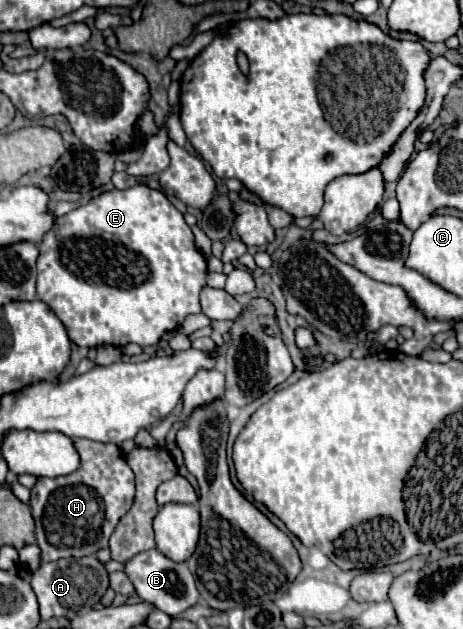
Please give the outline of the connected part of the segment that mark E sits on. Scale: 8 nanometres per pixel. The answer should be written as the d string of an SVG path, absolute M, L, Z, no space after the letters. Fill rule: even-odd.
M134 185L128 189L110 189L104 191L100 195L96 195L94 199L90 199L86 205L80 205L78 209L72 209L70 213L56 217L56 223L52 225L52 231L48 231L48 235L44 235L44 239L38 243L38 251L40 251L40 259L38 259L38 283L36 283L36 291L38 291L38 299L42 299L54 313L56 317L64 323L68 337L72 343L76 343L78 347L98 347L98 345L114 345L114 347L124 347L128 343L136 343L136 345L156 345L160 341L160 337L168 331L174 331L188 315L200 313L200 293L206 287L206 259L200 253L200 249L194 243L194 235L190 231L190 227L184 221L184 215L164 197L164 193L154 191L146 185Z

